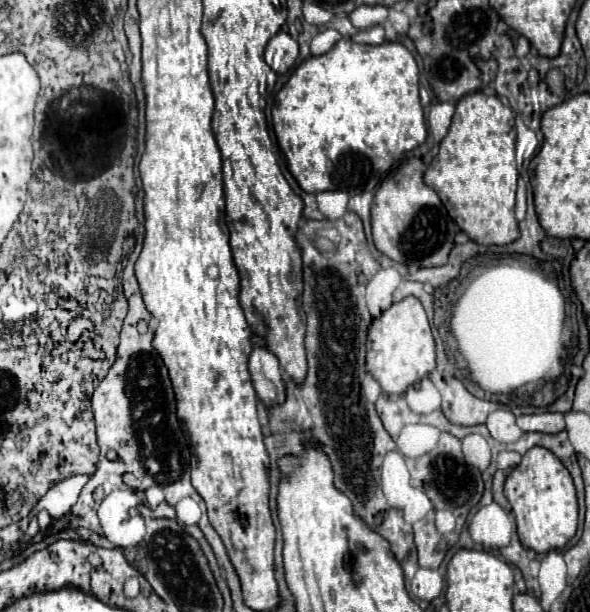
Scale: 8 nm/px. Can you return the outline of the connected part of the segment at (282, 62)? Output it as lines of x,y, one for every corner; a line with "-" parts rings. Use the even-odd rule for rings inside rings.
279,32
277,36
273,36
265,48
265,62
277,74
285,74
289,68
293,68
297,56
299,46
287,32

